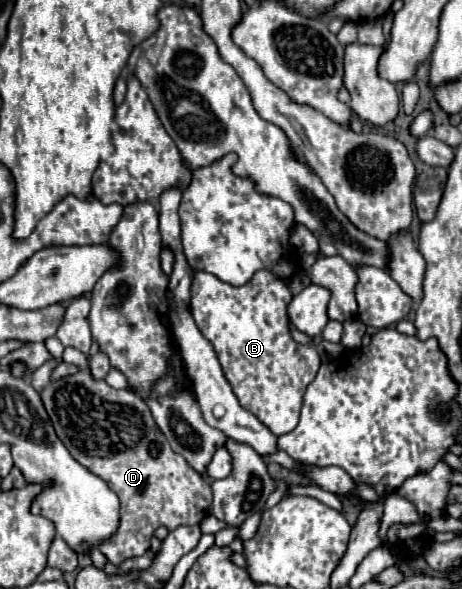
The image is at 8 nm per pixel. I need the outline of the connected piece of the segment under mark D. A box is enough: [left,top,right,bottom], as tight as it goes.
[40,365,212,565]

